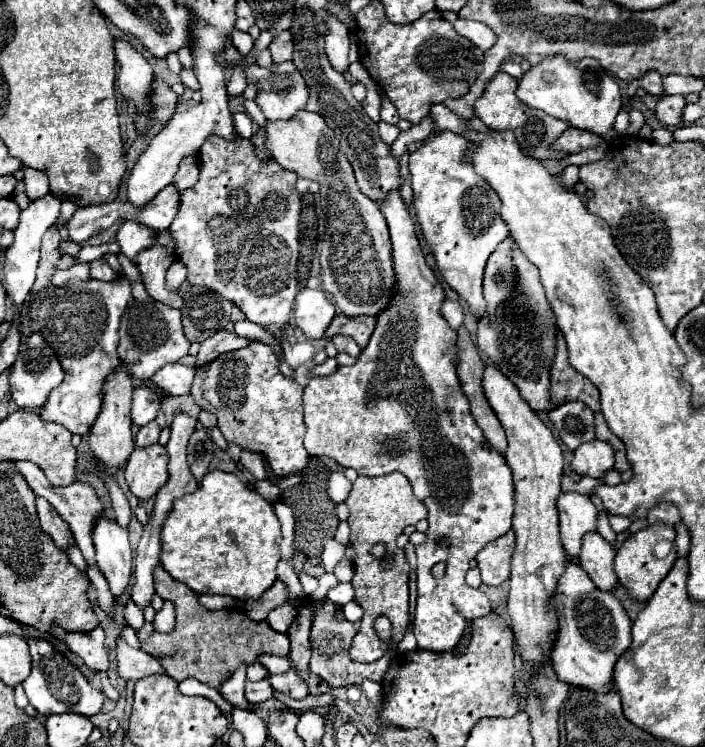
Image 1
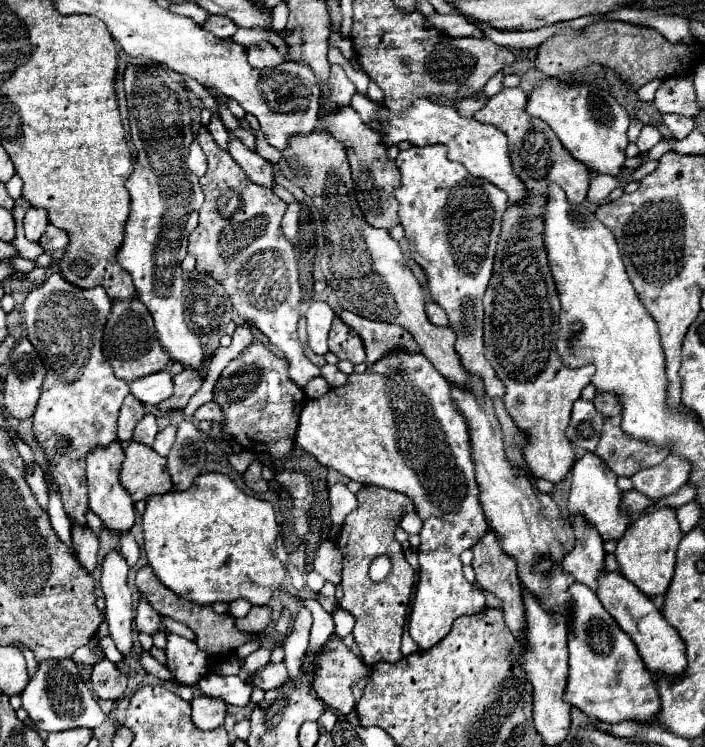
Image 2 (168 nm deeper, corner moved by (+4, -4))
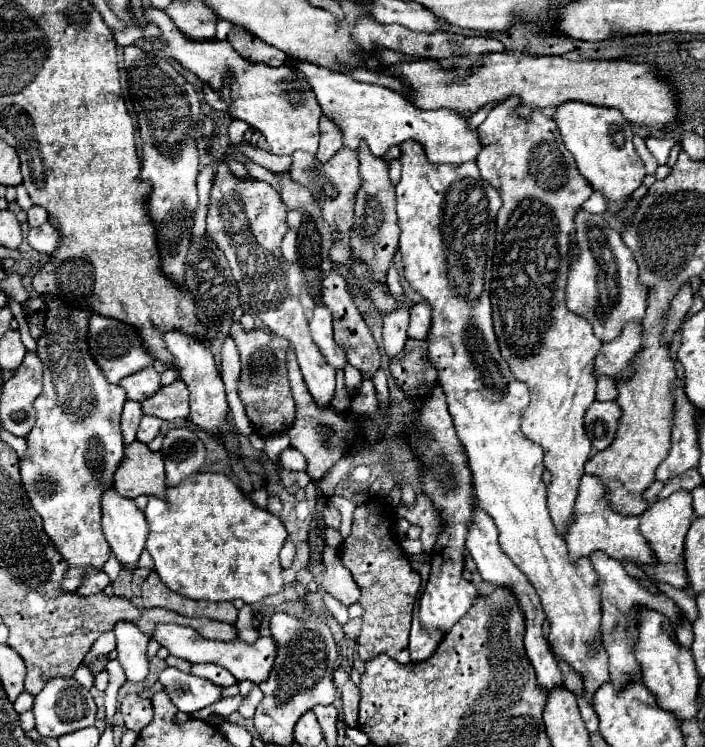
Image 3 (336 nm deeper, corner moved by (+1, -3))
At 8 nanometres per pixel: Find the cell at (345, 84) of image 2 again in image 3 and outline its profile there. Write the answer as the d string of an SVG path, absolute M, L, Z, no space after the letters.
M323 115L323 127L321 127L321 141L319 141L319 151L317 151L317 161L327 163L339 149L343 147L343 139L339 139L339 131L335 131L333 123Z

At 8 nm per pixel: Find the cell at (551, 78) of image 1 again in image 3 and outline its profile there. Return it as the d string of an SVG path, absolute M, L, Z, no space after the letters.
M563 103L555 109L555 123L563 135L565 147L573 153L581 175L587 179L593 191L603 193L607 201L607 213L619 213L631 199L633 191L641 187L645 167L633 147L631 125L615 109L591 107L587 103Z

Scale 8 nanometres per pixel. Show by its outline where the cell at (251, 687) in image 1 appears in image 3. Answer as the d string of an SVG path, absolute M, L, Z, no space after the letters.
M167 667L159 675L159 683L167 691L169 699L175 703L175 707L183 713L193 713L197 709L203 709L215 701L221 699L221 687L215 687L215 683L195 677L191 673L183 673L175 667Z

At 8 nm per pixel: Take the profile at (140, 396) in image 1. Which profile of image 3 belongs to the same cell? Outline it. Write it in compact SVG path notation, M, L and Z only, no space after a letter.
M127 401L123 407L123 415L121 415L121 433L123 433L125 445L135 441L135 433L137 433L137 425L141 417L143 417L143 411L139 411L139 403Z

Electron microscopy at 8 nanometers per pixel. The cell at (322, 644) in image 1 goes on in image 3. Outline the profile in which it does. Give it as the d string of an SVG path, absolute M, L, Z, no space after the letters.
M343 669L335 671L333 681L343 695L343 721L349 727L357 727L357 713L359 713L359 699L361 699L357 685L349 679L349 675Z

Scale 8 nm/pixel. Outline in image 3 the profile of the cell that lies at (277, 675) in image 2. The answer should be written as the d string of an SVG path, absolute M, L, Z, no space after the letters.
M159 625L153 639L157 639L163 647L169 649L171 655L185 659L189 663L215 663L225 667L237 681L263 683L275 661L275 641L271 637L259 637L255 643L245 643L239 637L231 641L211 641L201 637L195 629L183 625Z

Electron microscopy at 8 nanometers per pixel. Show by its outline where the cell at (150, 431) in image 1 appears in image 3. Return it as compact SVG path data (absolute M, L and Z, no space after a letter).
M149 415L143 417L139 423L139 429L137 429L137 441L141 441L141 443L153 441L161 431L161 423L163 421L157 417L149 417Z

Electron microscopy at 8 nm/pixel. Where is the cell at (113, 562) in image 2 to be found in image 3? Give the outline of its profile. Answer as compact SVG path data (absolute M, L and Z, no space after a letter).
M117 623L115 625L117 637L117 661L121 663L127 681L139 683L147 677L147 643L149 639L135 627L133 623Z

